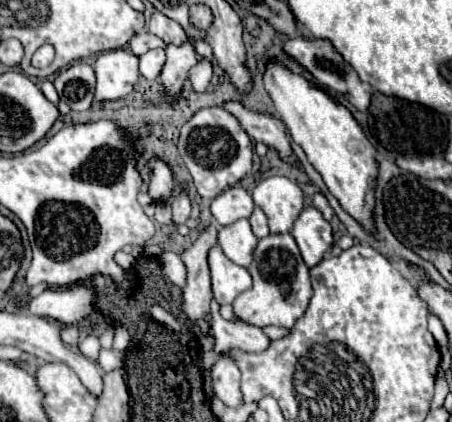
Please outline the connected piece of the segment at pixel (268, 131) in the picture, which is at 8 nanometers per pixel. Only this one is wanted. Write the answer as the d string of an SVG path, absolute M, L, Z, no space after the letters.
M225 101L221 107L237 117L237 121L241 123L241 127L247 131L247 135L251 139L261 141L267 147L273 147L275 151L279 151L279 155L283 159L289 159L295 163L295 155L289 147L289 141L285 139L285 133L277 127L277 123L271 115L257 113L249 107L245 107L241 101Z

